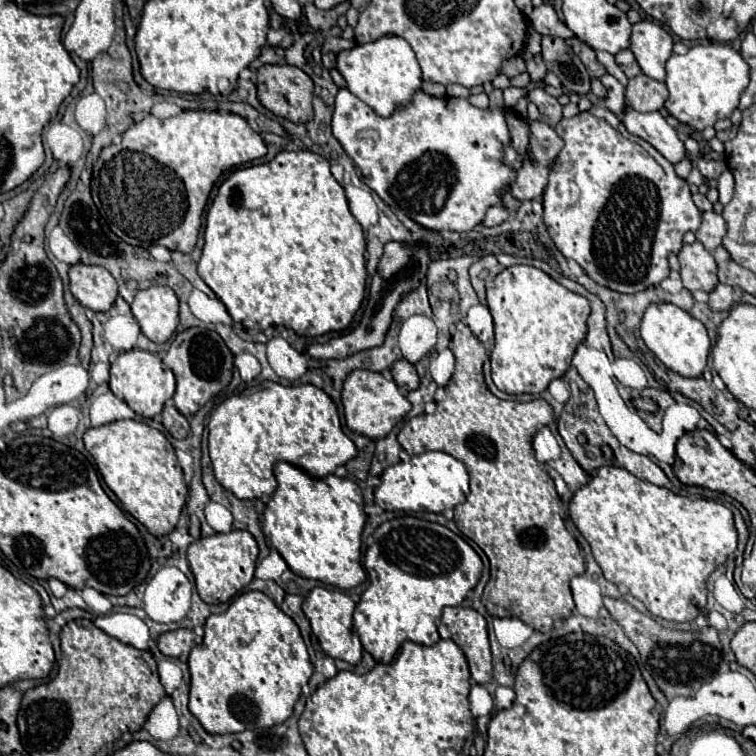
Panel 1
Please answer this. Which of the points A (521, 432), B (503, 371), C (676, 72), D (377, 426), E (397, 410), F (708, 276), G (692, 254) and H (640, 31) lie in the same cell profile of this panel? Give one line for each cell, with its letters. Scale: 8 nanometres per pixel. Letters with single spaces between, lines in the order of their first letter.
A
B
C
D E
F G
H

